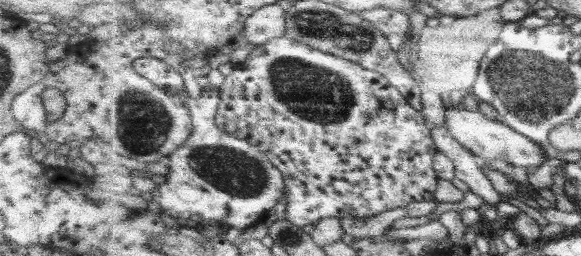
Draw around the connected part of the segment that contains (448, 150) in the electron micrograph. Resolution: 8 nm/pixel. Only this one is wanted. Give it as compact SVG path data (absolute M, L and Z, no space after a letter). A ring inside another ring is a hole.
M448 126L434 128L433 137L438 149L454 161L456 176L470 184L470 190L482 196L487 201L487 207L497 206L504 201L503 195L494 188L492 180L482 169L480 156L454 137Z

